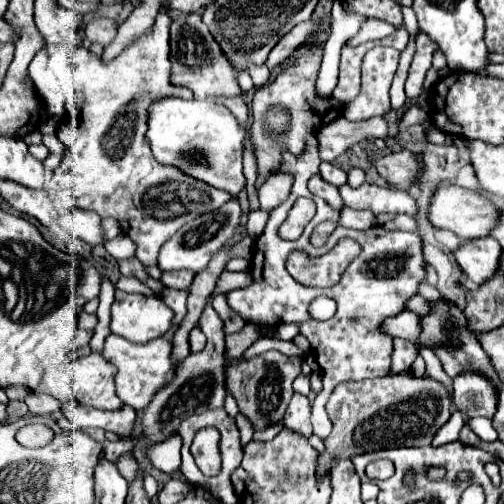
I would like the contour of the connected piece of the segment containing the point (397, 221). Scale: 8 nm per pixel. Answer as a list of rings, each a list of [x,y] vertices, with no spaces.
[[[380,214],[376,218],[378,218],[378,224],[386,230],[416,232],[416,222],[414,218],[408,218],[408,214]]]

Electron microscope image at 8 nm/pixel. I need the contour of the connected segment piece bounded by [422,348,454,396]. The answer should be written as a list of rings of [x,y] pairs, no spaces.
[[[424,348],[422,358],[426,360],[426,374],[428,374],[430,378],[434,378],[436,382],[440,382],[440,384],[450,392],[450,396],[452,396],[452,392],[454,392],[454,390],[452,390],[452,378],[444,372],[444,368],[440,366],[440,360],[434,358],[432,350],[428,350],[428,348]]]

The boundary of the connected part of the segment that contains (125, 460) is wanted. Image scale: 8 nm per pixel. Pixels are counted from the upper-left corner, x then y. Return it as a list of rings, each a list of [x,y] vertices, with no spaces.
[[[124,452],[118,460],[116,460],[116,466],[120,470],[120,474],[126,478],[126,480],[134,480],[136,472],[138,472],[138,462],[134,458],[132,452]]]

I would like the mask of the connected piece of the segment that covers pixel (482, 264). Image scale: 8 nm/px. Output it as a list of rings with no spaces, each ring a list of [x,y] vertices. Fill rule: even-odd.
[[[486,236],[460,244],[454,250],[454,258],[462,272],[468,276],[468,282],[472,286],[480,286],[496,272],[500,252],[500,244],[492,236]]]

